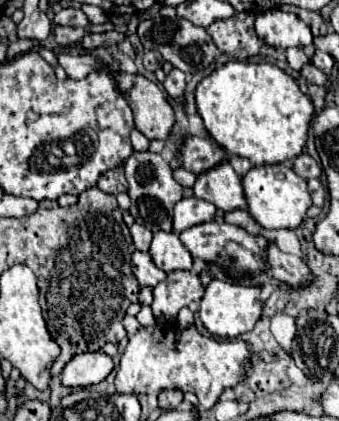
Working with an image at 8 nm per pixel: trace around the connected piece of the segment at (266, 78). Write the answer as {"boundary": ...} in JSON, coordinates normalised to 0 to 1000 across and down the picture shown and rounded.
{"boundary":[[[714,145],[667,150],[661,159],[625,169],[584,197],[578,249],[619,325],[678,368],[726,373],[749,392],[838,387],[879,373],[903,344],[909,302],[926,273],[926,249],[914,230],[903,230],[885,216],[879,197],[855,178],[844,178],[832,164],[796,150],[714,150]]]}

